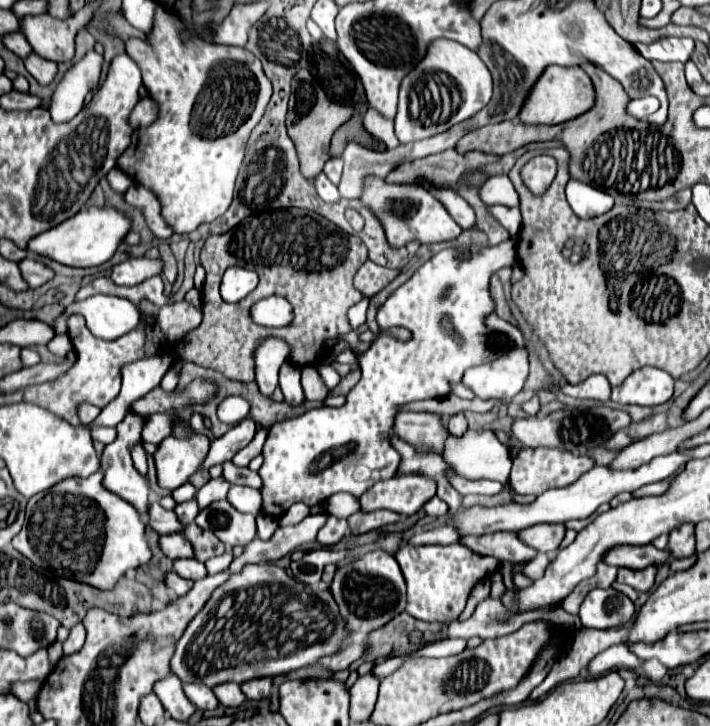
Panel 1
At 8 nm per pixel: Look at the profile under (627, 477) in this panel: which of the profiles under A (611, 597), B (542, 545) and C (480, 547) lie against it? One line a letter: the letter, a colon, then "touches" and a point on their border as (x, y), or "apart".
A: apart
B: touches (538, 524)
C: touches (490, 533)

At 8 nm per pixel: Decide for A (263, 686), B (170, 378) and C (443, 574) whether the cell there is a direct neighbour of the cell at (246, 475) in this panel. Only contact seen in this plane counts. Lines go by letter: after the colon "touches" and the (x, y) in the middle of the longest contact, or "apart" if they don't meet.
A: apart
B: apart
C: apart

